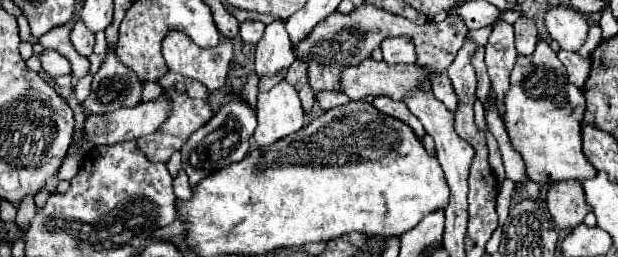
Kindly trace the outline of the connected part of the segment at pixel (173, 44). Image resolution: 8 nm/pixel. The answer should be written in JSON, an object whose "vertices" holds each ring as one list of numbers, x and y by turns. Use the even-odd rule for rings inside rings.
{"vertices":[[172,31,166,35,166,41,162,43,162,55,172,73,200,81,208,89,208,93,214,93,216,89,220,89,226,83,226,75,228,75,230,61,232,61,232,41,222,37,214,49,202,49,202,47,194,45,194,41,190,41,190,37,186,37,186,33]]}

